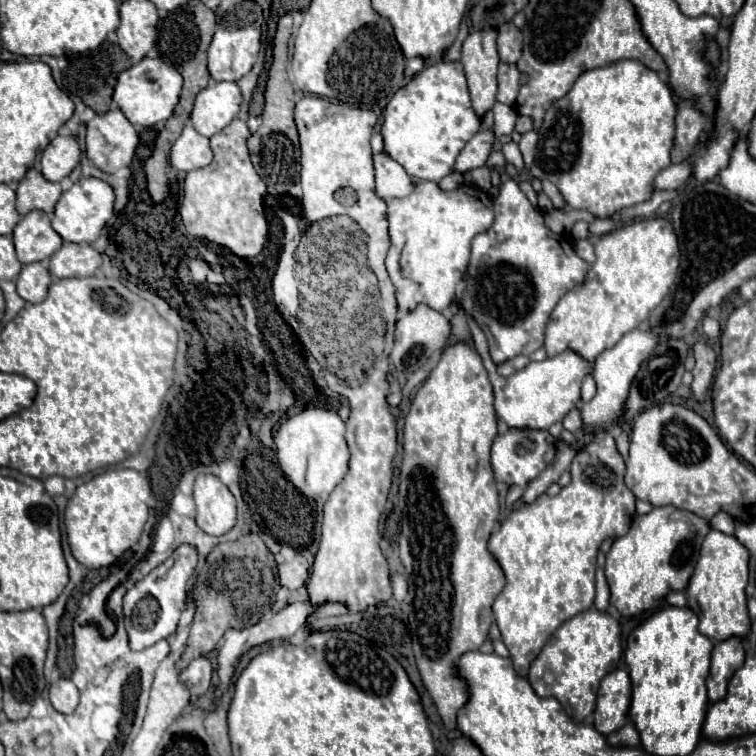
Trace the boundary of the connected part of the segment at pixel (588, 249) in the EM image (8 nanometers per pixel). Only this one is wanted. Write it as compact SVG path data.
M582 239L576 243L576 253L588 261L588 263L594 263L594 245L590 243L590 239Z

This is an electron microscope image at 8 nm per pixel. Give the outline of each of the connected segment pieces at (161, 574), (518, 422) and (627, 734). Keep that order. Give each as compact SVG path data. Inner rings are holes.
M180 545L172 557L168 557L162 565L150 571L142 581L134 583L134 587L124 597L124 621L126 633L130 639L130 647L140 651L144 647L154 645L160 639L172 635L178 627L180 613L186 605L188 597L188 579L192 577L198 563L196 549L192 545Z
M468 317L468 325L474 335L474 347L480 353L484 367L488 369L490 383L494 387L494 409L496 417L508 423L508 427L518 429L548 429L552 423L558 423L566 417L566 413L580 403L580 387L586 375L592 375L594 363L582 361L578 353L558 353L558 357L548 357L544 361L530 361L524 369L516 371L510 377L502 377L496 373L494 363L490 361L490 355L486 351L486 337L482 329L476 325L474 319Z
M628 723L628 725L626 725L626 727L622 727L622 729L618 729L618 731L616 731L616 735L618 735L618 739L620 739L620 743L622 743L622 745L628 745L628 747L638 747L638 745L640 745L638 731L634 729L634 725L632 725L632 723Z

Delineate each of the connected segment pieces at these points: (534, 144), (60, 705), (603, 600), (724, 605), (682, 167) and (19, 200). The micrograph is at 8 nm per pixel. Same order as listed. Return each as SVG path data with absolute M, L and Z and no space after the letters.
M528 131L521 136L521 139L518 143L519 149L521 151L525 169L529 169L534 161L534 155L537 153L538 147L538 134L536 131Z
M62 677L50 685L50 701L56 711L72 713L78 705L78 699L80 699L80 691L76 689L76 685L70 679Z
M598 569L596 571L596 601L594 601L594 607L598 611L606 611L610 605L610 589L608 589L608 583L606 583L606 577L604 577L604 569Z
M710 531L702 543L700 559L696 563L694 575L688 585L688 605L700 617L700 633L726 641L726 637L746 637L750 633L750 617L746 607L746 589L748 585L748 551L732 535L720 531Z
M678 163L678 165L670 165L666 169L662 169L662 173L658 173L658 177L654 177L654 189L662 189L662 191L670 191L670 189L678 189L688 177L692 175L690 163Z
M30 169L26 177L18 183L16 189L16 209L20 215L26 215L34 209L40 209L52 215L58 197L62 195L60 183L46 181L38 169Z

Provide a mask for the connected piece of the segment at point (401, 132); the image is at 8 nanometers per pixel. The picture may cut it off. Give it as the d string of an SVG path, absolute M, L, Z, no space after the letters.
M438 61L416 73L386 105L382 125L384 151L398 161L410 177L440 181L454 171L458 153L480 129L480 117L472 109L462 63Z

